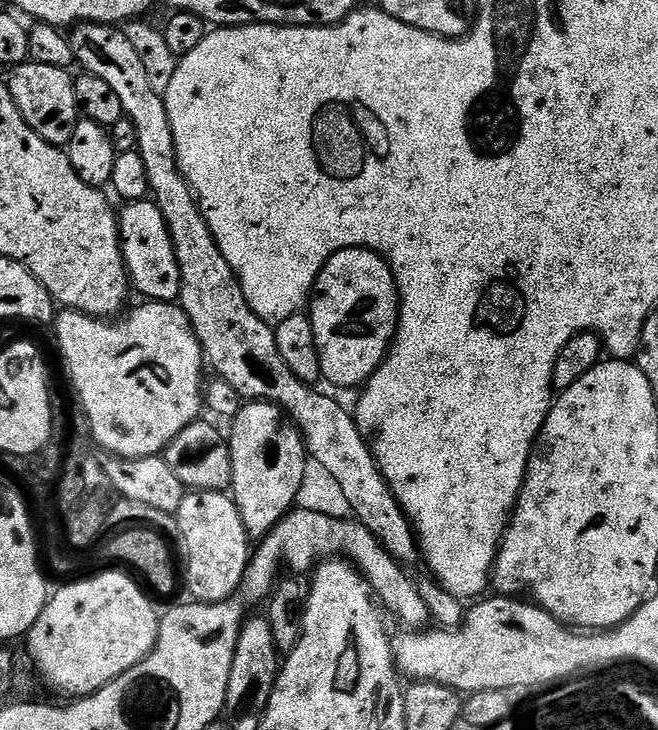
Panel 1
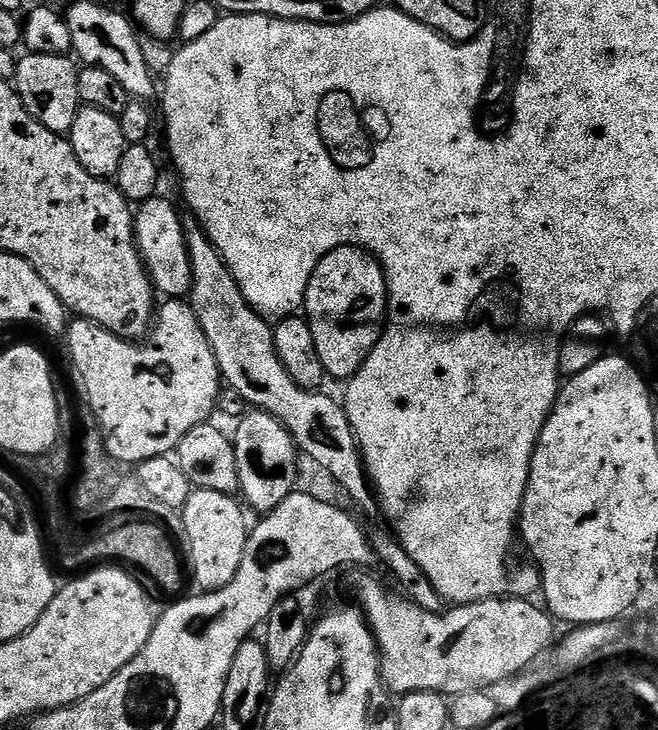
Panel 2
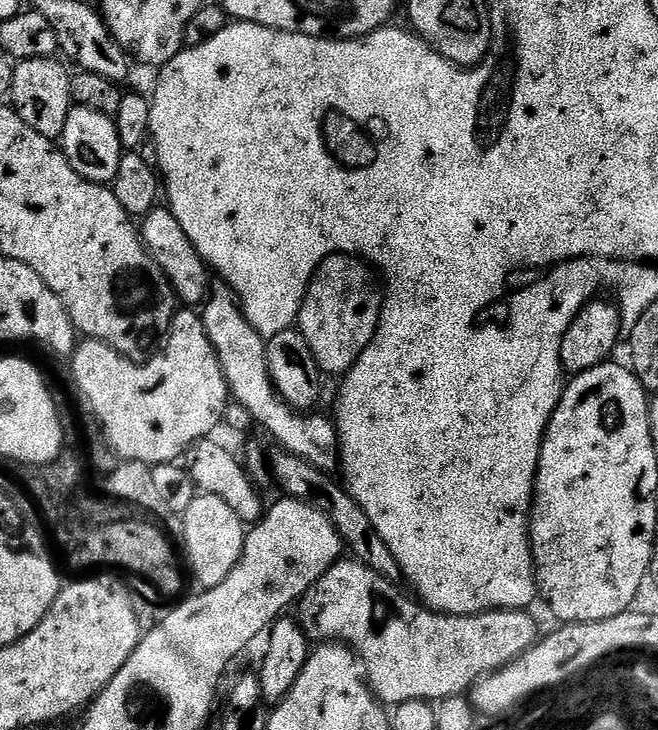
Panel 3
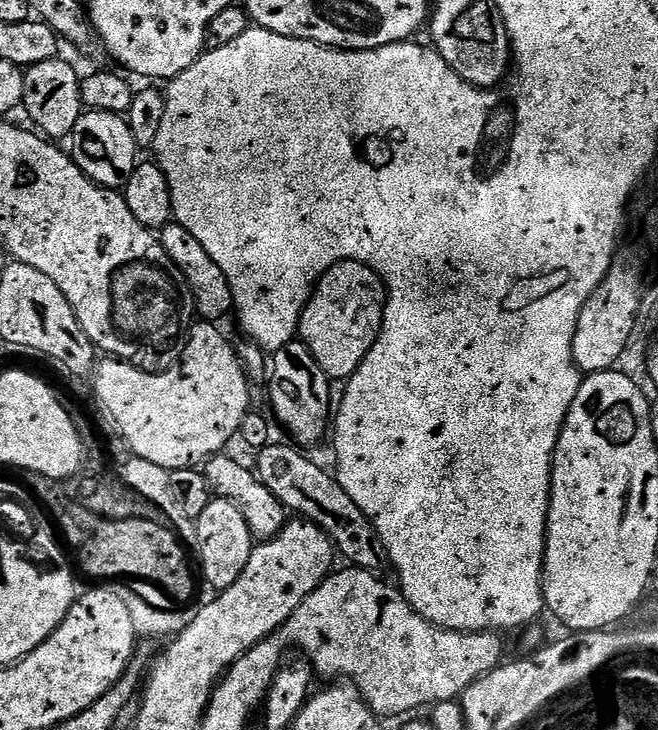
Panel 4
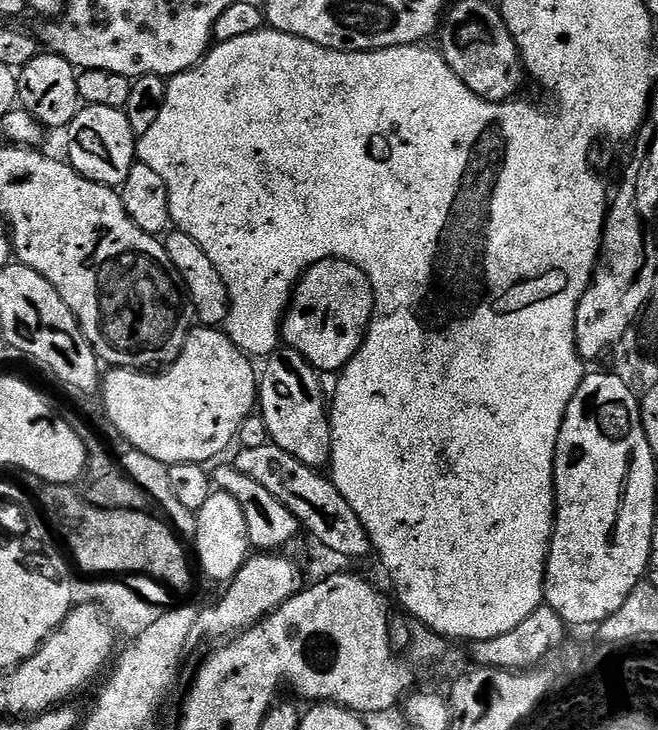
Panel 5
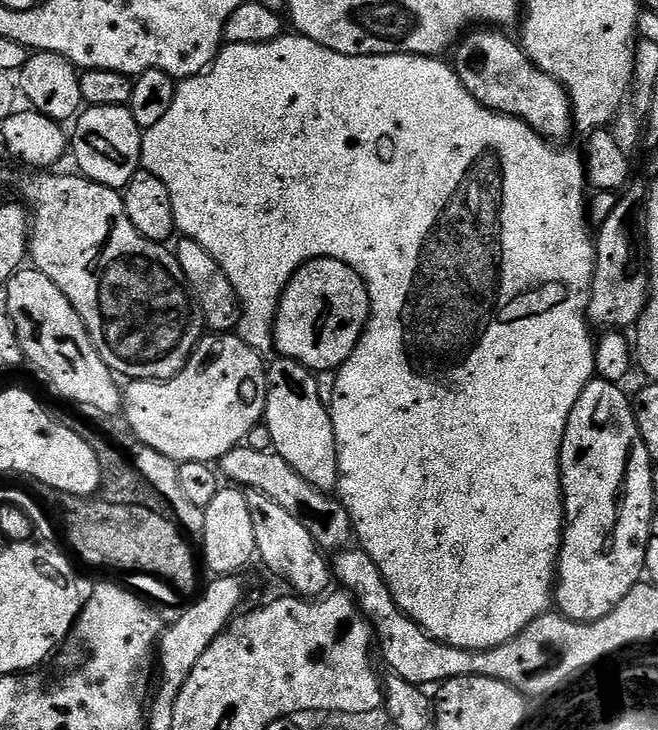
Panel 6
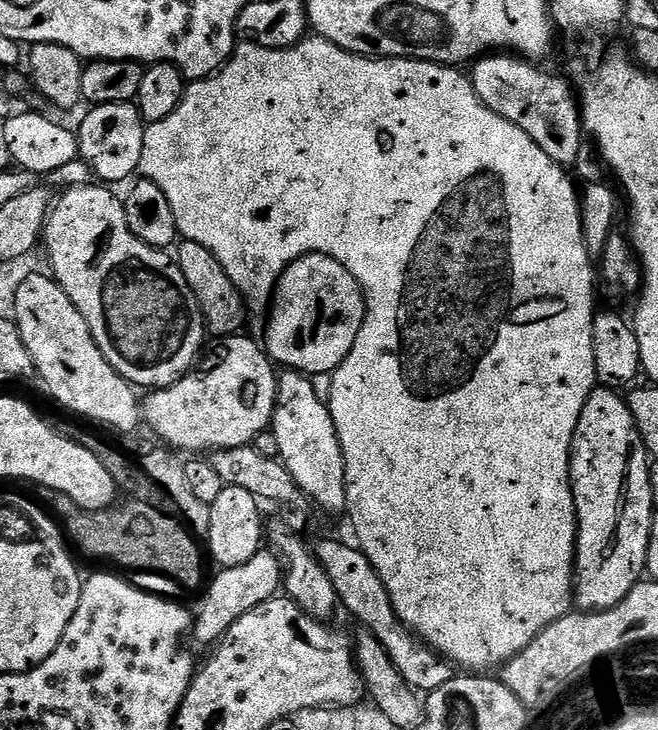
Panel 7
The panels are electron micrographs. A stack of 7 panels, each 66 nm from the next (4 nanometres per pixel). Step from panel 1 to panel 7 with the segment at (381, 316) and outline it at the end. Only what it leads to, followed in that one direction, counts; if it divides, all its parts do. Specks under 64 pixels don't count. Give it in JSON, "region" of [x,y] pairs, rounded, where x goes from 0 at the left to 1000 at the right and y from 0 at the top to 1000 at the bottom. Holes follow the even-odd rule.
{"region":[[[470,345],[451,349],[450,358],[426,377],[419,388],[419,397],[413,401],[410,432],[406,434],[407,456],[403,458],[400,470],[404,481],[421,500],[447,510],[460,510],[470,516],[482,518],[494,510],[509,510],[515,499],[523,495],[526,485],[538,474],[538,463],[544,463],[544,452],[550,452],[550,441],[556,430],[553,418],[553,396],[514,359],[500,351],[491,351],[486,345]]]}

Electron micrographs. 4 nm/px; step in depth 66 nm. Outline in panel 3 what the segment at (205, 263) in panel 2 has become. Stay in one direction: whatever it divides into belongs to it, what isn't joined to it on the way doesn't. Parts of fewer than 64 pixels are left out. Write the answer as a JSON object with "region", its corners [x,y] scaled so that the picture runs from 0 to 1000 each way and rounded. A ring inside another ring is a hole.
{"region":[[[324,393],[312,410],[307,437],[313,458],[334,492],[351,547],[371,556],[384,577],[394,584],[397,581],[426,607],[424,612],[430,618],[471,633],[495,648],[509,648],[517,634],[517,597],[511,592],[509,579],[500,571],[497,575],[492,570],[474,570],[480,567],[453,567],[451,560],[439,556],[419,538],[407,505],[403,462],[395,460],[386,447],[380,447],[357,404],[345,393],[333,393]]]}

